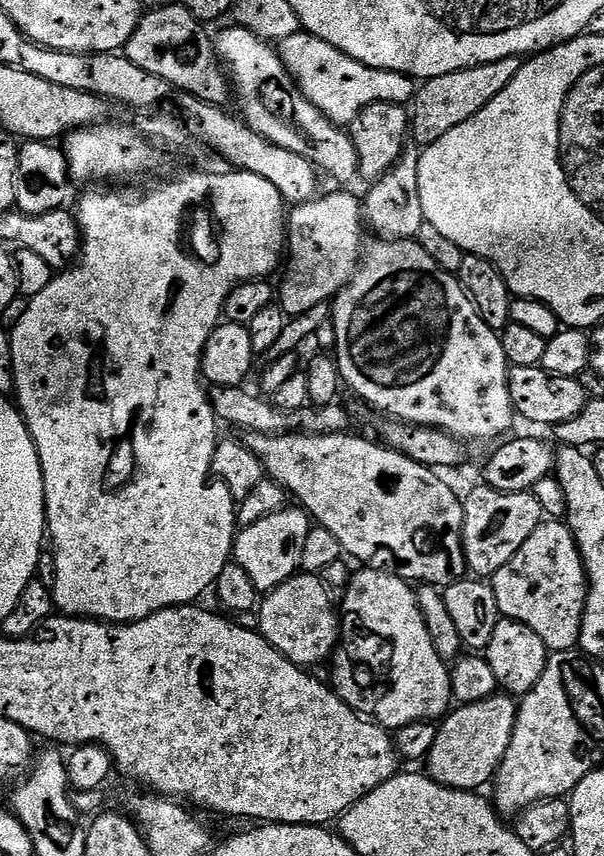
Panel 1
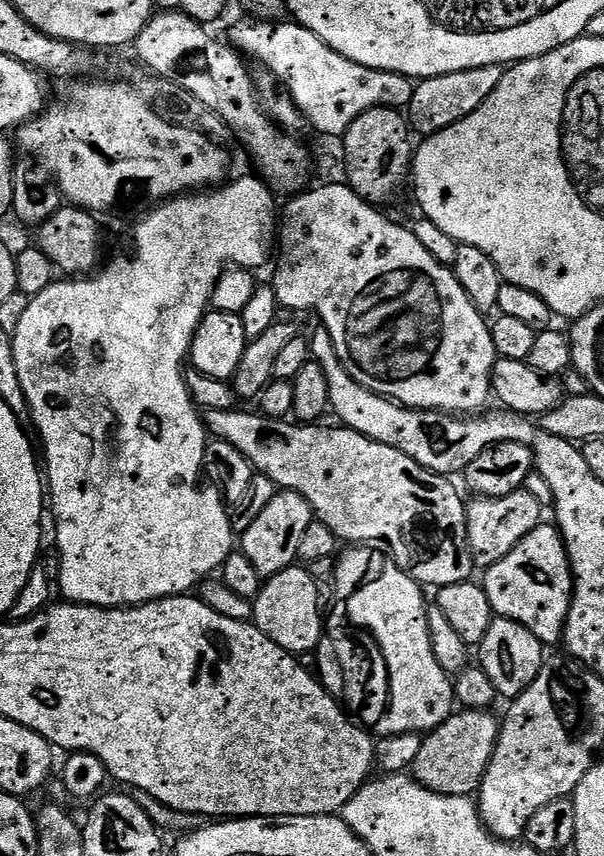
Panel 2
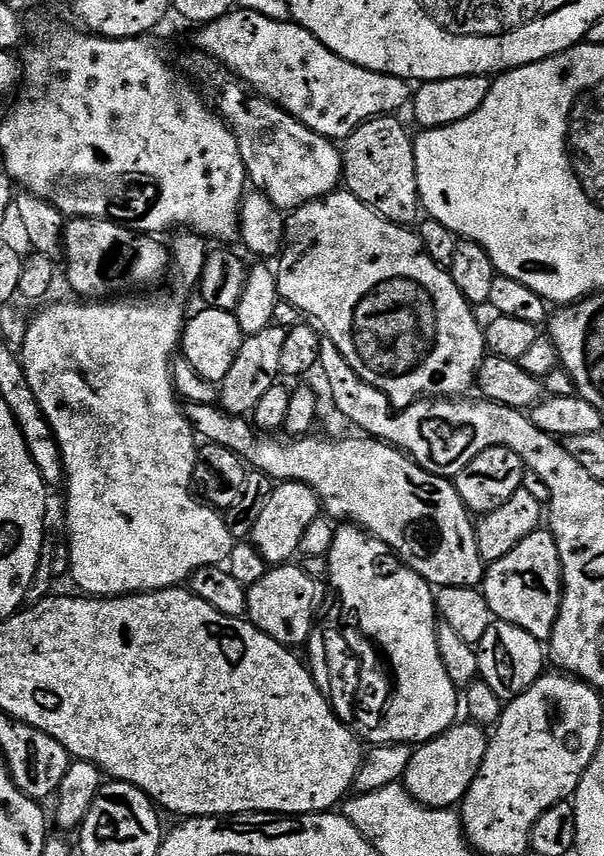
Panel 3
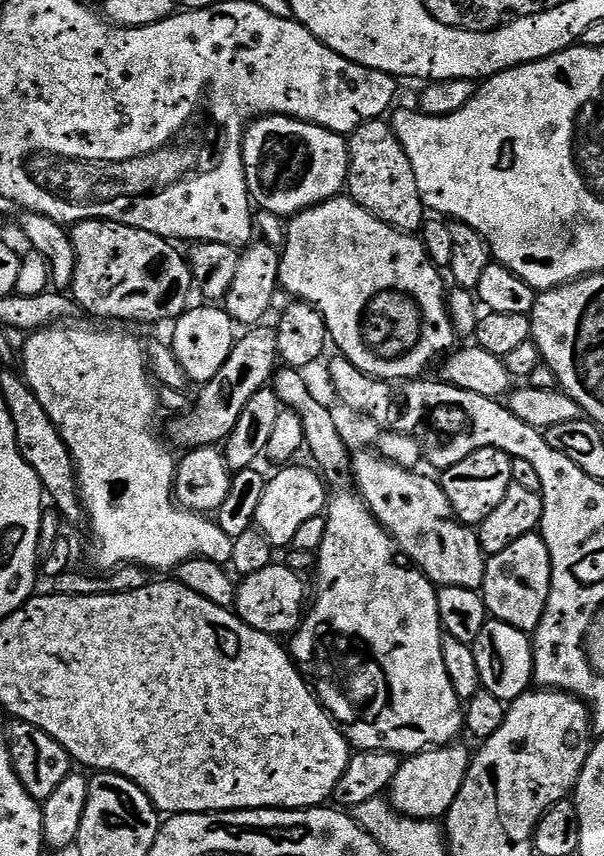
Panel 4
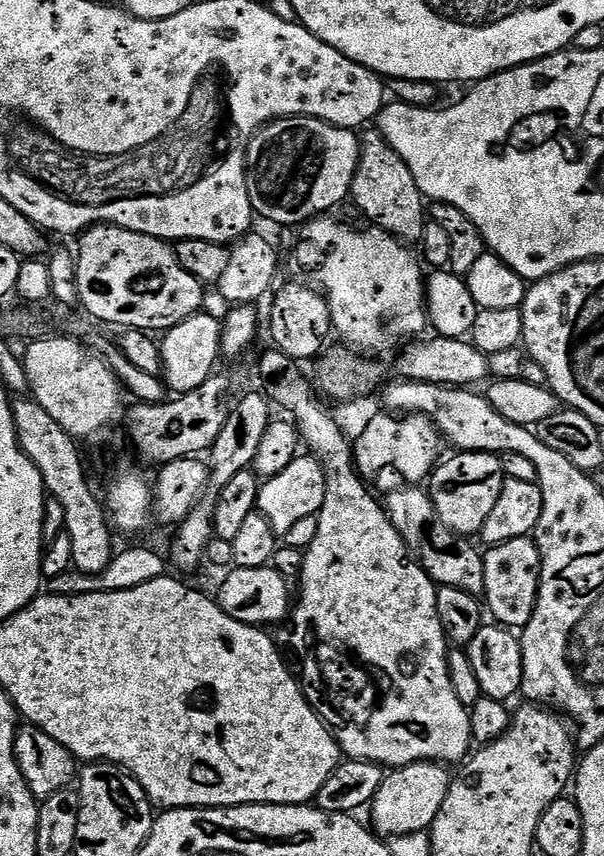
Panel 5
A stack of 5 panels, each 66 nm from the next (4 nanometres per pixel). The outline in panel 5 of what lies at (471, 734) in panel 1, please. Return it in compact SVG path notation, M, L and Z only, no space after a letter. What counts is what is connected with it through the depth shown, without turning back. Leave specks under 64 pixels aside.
M419 760L417 764L408 764L404 768L391 769L372 799L371 827L384 838L428 832L434 818L438 818L438 810L442 810L442 802L446 802L452 778L453 773L443 763L427 760Z

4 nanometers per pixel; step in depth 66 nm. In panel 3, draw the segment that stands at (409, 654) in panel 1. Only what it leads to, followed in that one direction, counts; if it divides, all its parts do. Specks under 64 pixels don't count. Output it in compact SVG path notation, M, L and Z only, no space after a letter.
M344 522L335 529L334 540L328 551L328 571L330 584L340 584L340 592L344 592L344 600L360 612L360 620L364 620L364 628L388 648L392 656L392 664L396 664L396 676L400 676L400 692L396 692L396 704L392 704L392 716L388 716L388 724L384 724L381 741L385 745L407 744L419 746L427 740L448 731L457 723L456 711L461 711L462 700L454 682L450 682L450 674L446 674L446 666L442 666L442 654L438 654L438 613L434 588L414 570L410 569L381 540L369 535L363 528Z

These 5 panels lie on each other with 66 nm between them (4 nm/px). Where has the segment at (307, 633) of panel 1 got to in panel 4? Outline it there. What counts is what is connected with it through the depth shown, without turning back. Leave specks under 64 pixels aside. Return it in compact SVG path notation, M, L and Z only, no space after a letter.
M273 562L266 566L266 570L258 570L258 574L243 577L236 589L236 615L254 630L265 632L270 637L291 637L306 615L304 584L300 580L303 580L301 573L290 570L284 562Z

